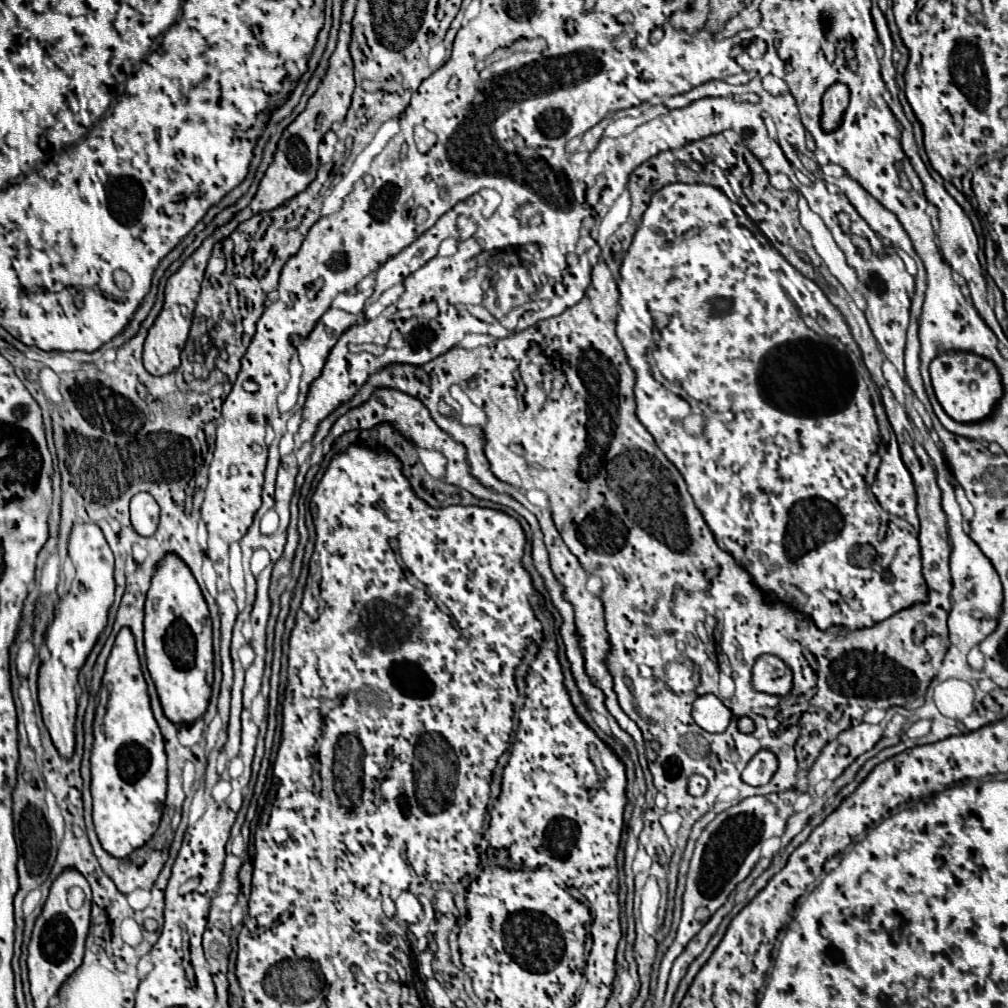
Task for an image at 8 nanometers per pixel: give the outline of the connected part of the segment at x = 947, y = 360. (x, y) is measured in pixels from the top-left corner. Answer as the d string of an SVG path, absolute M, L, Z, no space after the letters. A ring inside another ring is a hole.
M974 353L940 355L932 361L930 375L940 405L952 419L962 423L988 417L994 409L994 401L1002 397L1002 381L998 377L998 369L994 369L992 361L986 361L984 357L974 357Z

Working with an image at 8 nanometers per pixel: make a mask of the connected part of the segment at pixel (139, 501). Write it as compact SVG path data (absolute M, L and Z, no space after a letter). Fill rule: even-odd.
M142 491L142 493L136 493L132 497L130 507L132 507L132 525L134 525L134 529L144 537L154 535L156 525L158 525L158 513L160 513L156 499L150 493Z

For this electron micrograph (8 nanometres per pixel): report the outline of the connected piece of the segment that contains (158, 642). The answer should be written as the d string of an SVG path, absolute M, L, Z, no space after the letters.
M166 553L152 575L146 597L144 643L148 671L166 717L176 725L194 723L206 713L212 693L212 619L190 567L176 553Z

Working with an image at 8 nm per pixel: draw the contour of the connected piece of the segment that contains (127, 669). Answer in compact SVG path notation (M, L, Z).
M128 627L120 629L102 677L90 771L98 839L110 855L128 857L156 833L166 801L164 739L150 709L148 687L140 669L134 635Z

